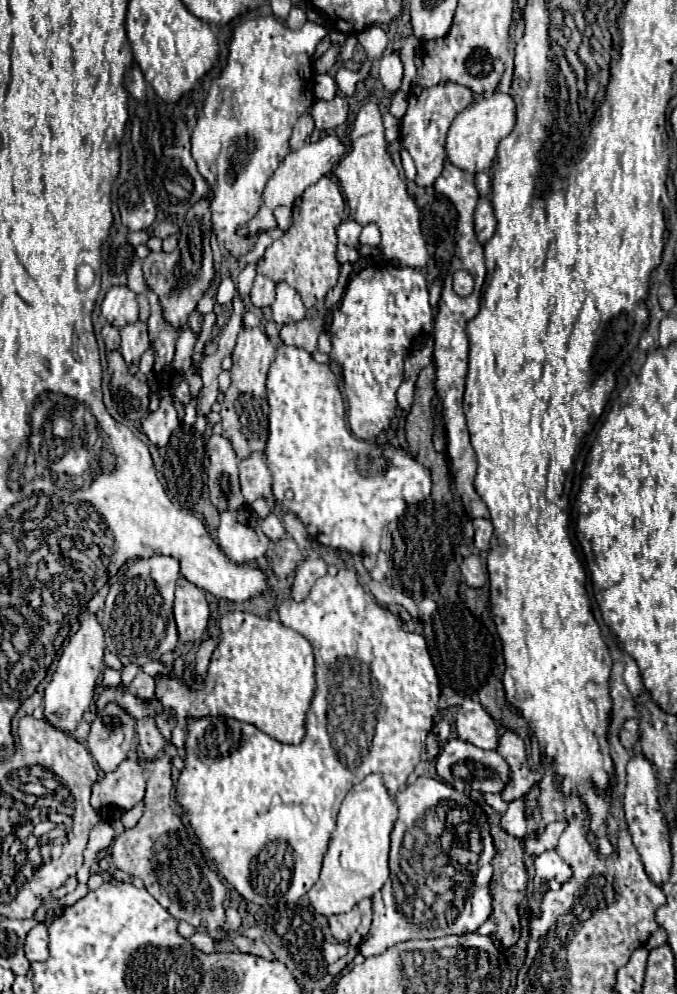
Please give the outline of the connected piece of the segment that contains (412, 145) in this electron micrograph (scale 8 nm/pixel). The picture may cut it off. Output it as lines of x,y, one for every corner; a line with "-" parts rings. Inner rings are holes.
438,83
436,87
412,87
408,95
408,111
402,119
400,137
404,149
410,153
414,165
416,165
416,185
418,187
430,187
442,173
442,165
446,159
446,133
452,123
452,119
464,111
472,103
474,95
468,87
462,87
458,83

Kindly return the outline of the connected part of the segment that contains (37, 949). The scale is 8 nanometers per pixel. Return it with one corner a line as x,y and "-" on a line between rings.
38,923
36,927
30,929
24,943
24,951
28,961
32,963
48,959
48,927
44,923

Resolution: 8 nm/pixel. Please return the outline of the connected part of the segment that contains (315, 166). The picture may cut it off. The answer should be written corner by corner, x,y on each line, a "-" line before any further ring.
326,135
324,139
320,139
316,143
306,143
304,147
300,147
296,151
290,151
282,159
282,163
274,171
274,175
268,179
264,195
262,195
262,205
260,205
258,213
248,223
244,223
238,229
238,235
242,235
242,237
254,237
260,231
270,231
272,227
276,227
276,217
274,217
276,207
280,207
280,205
292,207
294,201
304,193
304,189
310,187
310,185
314,185
322,175
328,175
344,153
346,153
346,147
340,141
340,137
336,137
336,135

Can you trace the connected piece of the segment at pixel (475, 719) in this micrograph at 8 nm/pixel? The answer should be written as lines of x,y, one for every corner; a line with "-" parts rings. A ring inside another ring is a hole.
468,697
458,711
458,737
480,749
496,749
500,741
500,729
484,711
484,707

